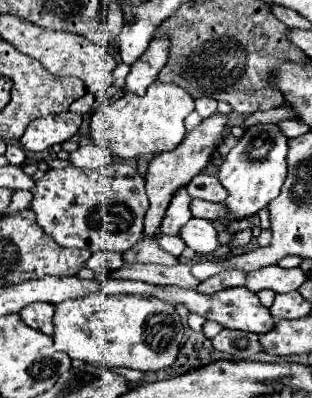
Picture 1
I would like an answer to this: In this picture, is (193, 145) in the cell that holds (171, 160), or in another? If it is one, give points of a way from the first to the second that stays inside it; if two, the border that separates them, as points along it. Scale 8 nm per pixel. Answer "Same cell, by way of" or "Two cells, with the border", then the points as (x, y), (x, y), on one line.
Same cell, by way of (182, 150)

